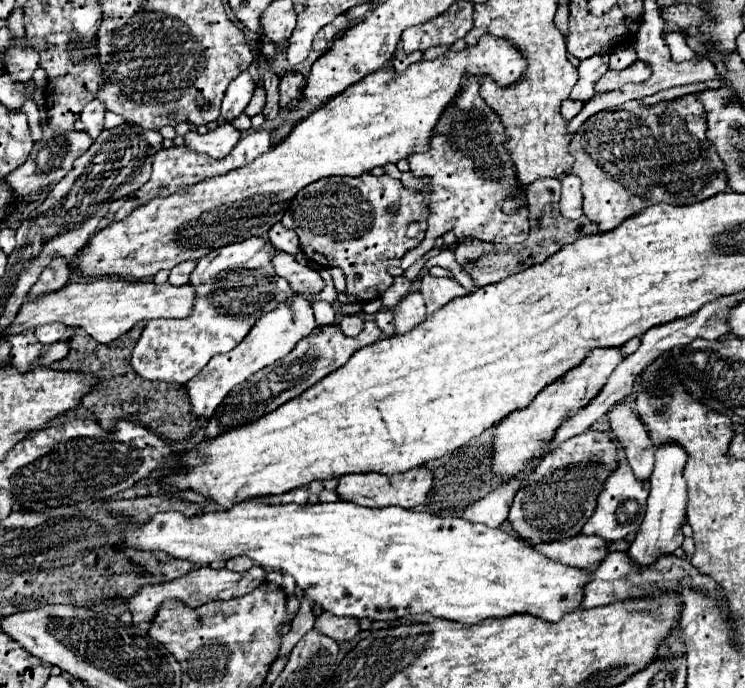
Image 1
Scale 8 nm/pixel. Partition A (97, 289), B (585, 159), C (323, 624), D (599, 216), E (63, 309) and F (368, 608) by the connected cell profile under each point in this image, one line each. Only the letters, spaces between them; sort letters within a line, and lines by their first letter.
A E
B D
C
F

